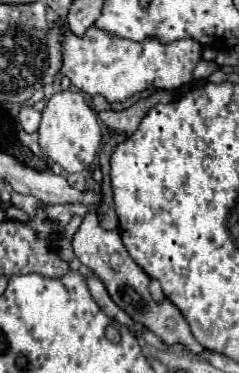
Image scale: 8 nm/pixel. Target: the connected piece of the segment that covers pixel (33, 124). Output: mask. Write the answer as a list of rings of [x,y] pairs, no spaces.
[[[23,106],[21,112],[19,112],[19,122],[21,122],[21,126],[23,126],[23,130],[27,134],[33,134],[33,132],[39,130],[41,114],[35,108],[31,108],[31,106]]]

